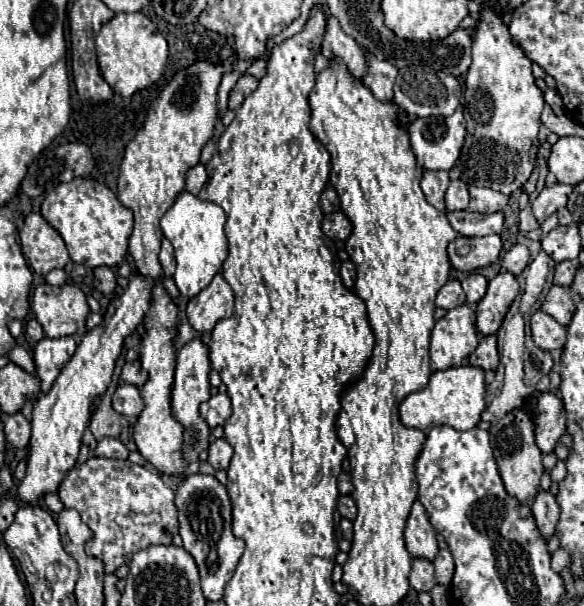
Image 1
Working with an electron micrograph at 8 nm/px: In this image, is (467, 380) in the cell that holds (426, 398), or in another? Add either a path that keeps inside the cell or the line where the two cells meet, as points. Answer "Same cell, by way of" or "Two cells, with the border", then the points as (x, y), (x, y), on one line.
Same cell, by way of (432, 404), (444, 391)

